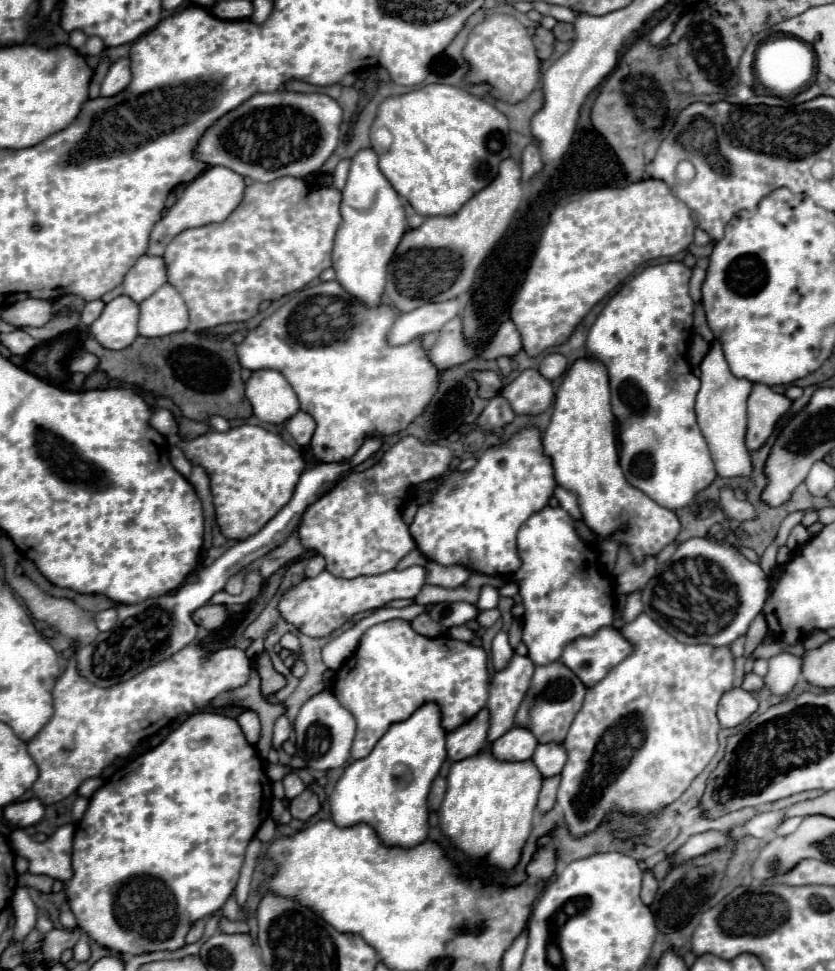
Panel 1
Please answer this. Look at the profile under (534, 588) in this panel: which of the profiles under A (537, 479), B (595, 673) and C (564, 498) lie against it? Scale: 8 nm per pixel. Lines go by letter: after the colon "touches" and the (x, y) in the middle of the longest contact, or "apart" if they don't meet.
A: touches (516, 538)
B: touches (582, 636)
C: touches (565, 510)

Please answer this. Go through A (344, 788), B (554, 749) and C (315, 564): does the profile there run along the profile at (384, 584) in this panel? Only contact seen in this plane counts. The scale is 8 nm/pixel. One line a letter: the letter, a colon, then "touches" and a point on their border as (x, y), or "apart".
A: apart
B: apart
C: touches (315, 575)

